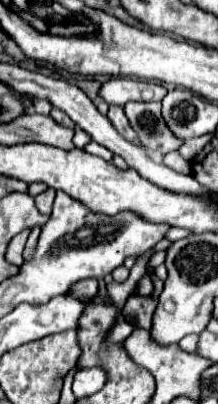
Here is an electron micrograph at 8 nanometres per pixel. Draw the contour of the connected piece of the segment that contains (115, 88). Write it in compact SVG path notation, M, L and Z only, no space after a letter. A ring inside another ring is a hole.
M110 77L98 91L100 99L108 105L126 105L128 101L160 101L166 95L162 83L140 81L130 77Z

